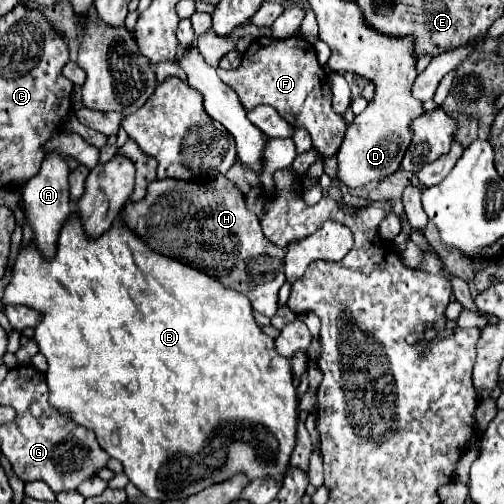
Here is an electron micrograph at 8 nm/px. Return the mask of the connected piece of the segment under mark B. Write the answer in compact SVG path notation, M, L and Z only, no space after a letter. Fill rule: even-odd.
M69 216L69 220L65 222L63 230L61 230L61 234L59 234L57 256L55 256L53 260L49 260L49 262L43 260L41 254L35 250L33 244L29 244L27 248L23 248L23 250L19 252L19 256L17 256L17 260L15 260L15 266L13 266L13 278L11 278L11 282L7 284L5 294L3 294L3 304L5 304L5 306L7 306L7 304L25 304L25 306L31 306L31 308L35 308L35 310L39 310L39 312L43 314L41 324L35 326L35 336L33 336L33 340L37 342L39 352L47 358L47 364L49 364L49 368L47 368L47 386L49 386L49 400L51 400L51 404L53 404L55 408L59 408L61 412L71 414L71 418L73 418L77 424L81 424L81 426L85 426L87 430L95 432L97 442L101 444L101 448L103 448L111 458L117 458L117 460L123 464L123 472L127 474L127 478L129 478L149 500L159 500L159 502L167 502L167 500L187 500L187 496L193 496L193 494L201 492L201 490L207 488L207 486L213 486L213 484L221 484L221 482L225 482L225 480L231 480L231 478L237 476L237 474L245 474L251 482L253 482L255 478L273 478L273 480L277 480L277 482L283 480L285 472L289 470L289 460L291 460L291 454L293 454L295 444L297 444L297 390L295 390L295 386L291 384L291 376L293 376L293 374L291 374L291 362L275 352L273 340L271 340L267 334L263 334L263 330L257 326L257 322L255 322L255 318L253 318L251 302L247 300L247 296L243 296L243 294L239 294L239 292L235 292L235 290L223 288L221 282L213 280L211 276L207 276L207 274L203 274L203 272L199 272L199 270L195 270L195 268L189 268L189 266L185 266L185 264L181 264L181 262L177 262L177 260L171 260L171 258L167 258L167 256L161 256L161 254L155 254L155 252L143 248L143 244L139 244L139 240L135 240L135 236L131 236L131 234L127 232L127 228L123 228L123 224L119 224L119 222L113 224L113 226L107 230L107 234L103 234L101 238L89 240L89 238L85 236L85 232L81 230L79 220L77 220L75 216ZM115 432L117 432L117 436L119 436L119 444L113 444L113 442L111 442L111 434L115 434Z

